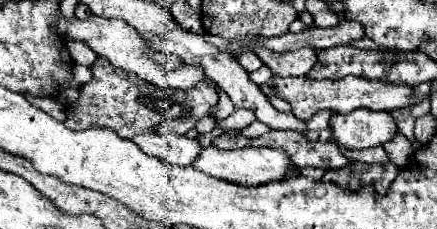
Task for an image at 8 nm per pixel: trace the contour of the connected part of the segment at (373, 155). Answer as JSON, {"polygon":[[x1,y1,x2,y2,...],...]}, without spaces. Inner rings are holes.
{"polygon":[[340,147,340,151,344,151,346,159,362,161,362,163,368,163,368,165,386,163,388,161,388,155,386,155,386,151,382,147,370,147,370,149,364,149,364,151,348,151,348,149]]}

